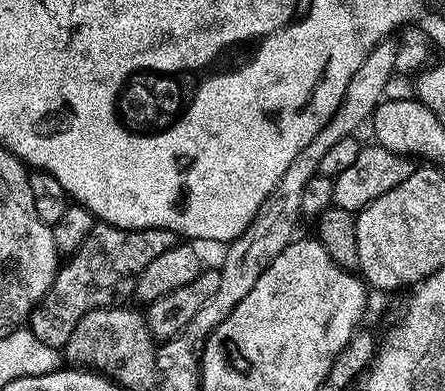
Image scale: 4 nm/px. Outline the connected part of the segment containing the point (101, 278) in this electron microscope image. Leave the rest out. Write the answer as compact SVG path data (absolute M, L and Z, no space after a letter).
M96 223L74 253L61 262L49 291L35 309L30 312L28 327L36 339L48 343L48 347L62 349L72 339L76 323L88 315L88 311L108 309L125 302L125 297L138 288L140 275L152 259L164 255L176 244L176 235L167 229L121 229L115 225Z

